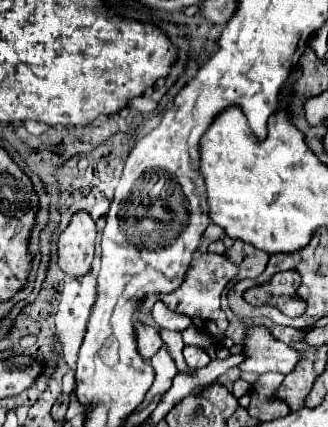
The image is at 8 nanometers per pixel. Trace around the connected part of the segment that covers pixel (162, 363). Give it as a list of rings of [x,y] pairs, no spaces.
[[[163,345],[163,347],[149,359],[149,365],[151,365],[153,371],[155,371],[155,379],[153,379],[151,389],[149,389],[147,395],[145,395],[145,401],[141,403],[141,407],[139,407],[137,411],[141,411],[141,409],[145,409],[147,405],[151,405],[151,401],[153,401],[159,393],[167,391],[167,387],[171,387],[171,379],[173,379],[175,373],[177,373],[177,365],[175,365],[175,361],[173,361],[167,345]]]

